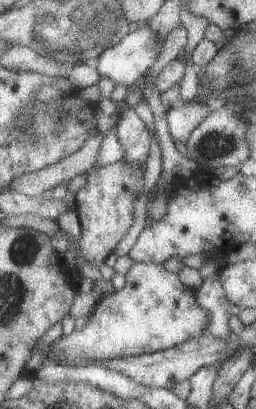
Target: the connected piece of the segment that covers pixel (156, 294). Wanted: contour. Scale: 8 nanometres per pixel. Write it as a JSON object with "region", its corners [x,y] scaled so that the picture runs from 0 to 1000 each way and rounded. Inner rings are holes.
{"region":[[[527,643],[496,670],[488,704],[402,731],[320,807],[289,807],[188,848],[156,902],[188,888],[305,897],[293,892],[324,883],[391,888],[539,873],[777,826],[813,807],[828,768],[773,741],[770,719],[641,645]]]}

